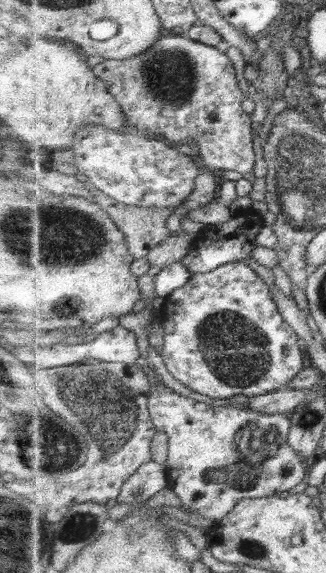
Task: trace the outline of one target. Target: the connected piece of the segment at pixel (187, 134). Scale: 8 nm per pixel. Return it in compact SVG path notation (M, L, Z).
M164 34L148 51L124 61L105 59L93 70L116 96L128 123L132 123L130 129L190 151L212 172L208 175L201 170L195 190L185 201L188 210L204 207L216 197L220 180L214 173L230 170L254 174L252 119L242 107L244 91L238 85L228 51L189 39L185 34Z

